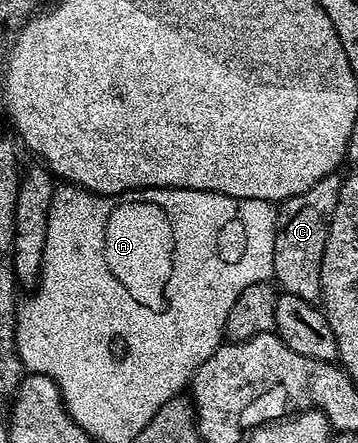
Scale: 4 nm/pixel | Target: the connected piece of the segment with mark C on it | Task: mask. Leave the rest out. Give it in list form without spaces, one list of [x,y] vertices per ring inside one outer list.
[[[334,174],[315,182],[311,190],[303,190],[303,194],[295,194],[280,201],[277,208],[273,276],[282,293],[298,296],[310,302],[320,301],[321,259],[327,246],[329,223],[335,214],[335,206],[339,206],[342,183],[342,177]]]

